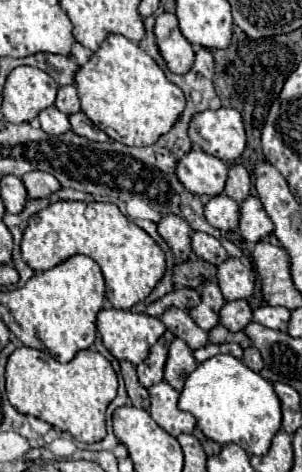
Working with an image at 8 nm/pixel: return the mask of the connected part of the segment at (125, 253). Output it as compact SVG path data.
M56 202L50 204L46 210L30 218L30 224L24 232L22 244L20 244L22 260L36 272L50 270L70 256L76 254L86 254L90 256L102 270L106 278L106 298L112 302L114 308L118 310L130 310L134 304L142 302L150 292L156 288L156 284L162 280L166 272L166 256L162 248L134 222L130 222L114 204L104 204L104 202Z

